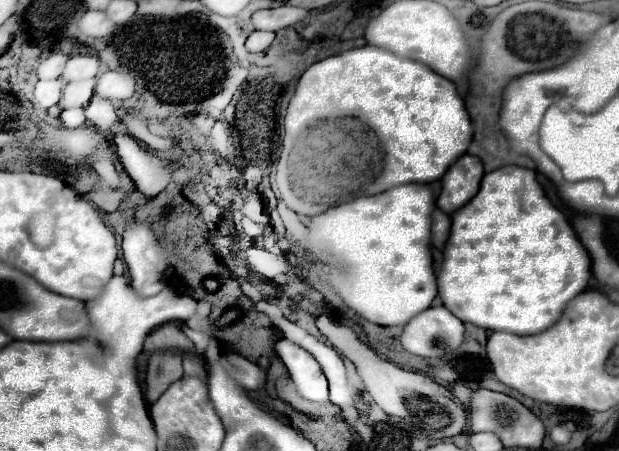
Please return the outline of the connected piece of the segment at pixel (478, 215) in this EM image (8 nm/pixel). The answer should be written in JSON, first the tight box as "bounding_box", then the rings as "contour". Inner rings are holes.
{"bounding_box":[436,166,590,334],"contour":[[[502,166],[482,178],[478,194],[460,210],[450,214],[450,238],[442,250],[444,262],[436,274],[442,304],[462,322],[486,330],[506,330],[512,334],[532,334],[550,328],[572,296],[586,290],[590,278],[590,258],[582,248],[566,216],[544,196],[536,182],[536,172],[520,166]]]}

